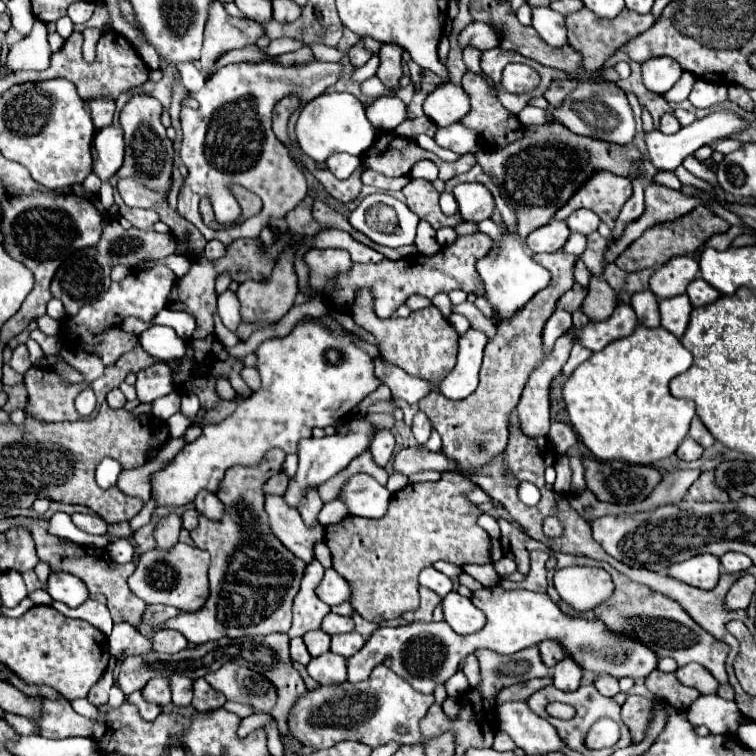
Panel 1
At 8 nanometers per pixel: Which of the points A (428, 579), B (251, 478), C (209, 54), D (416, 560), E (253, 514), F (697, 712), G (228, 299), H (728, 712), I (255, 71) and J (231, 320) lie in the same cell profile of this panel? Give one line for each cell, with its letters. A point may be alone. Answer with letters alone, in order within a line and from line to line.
A
B E
C
D
F H
G J
I

